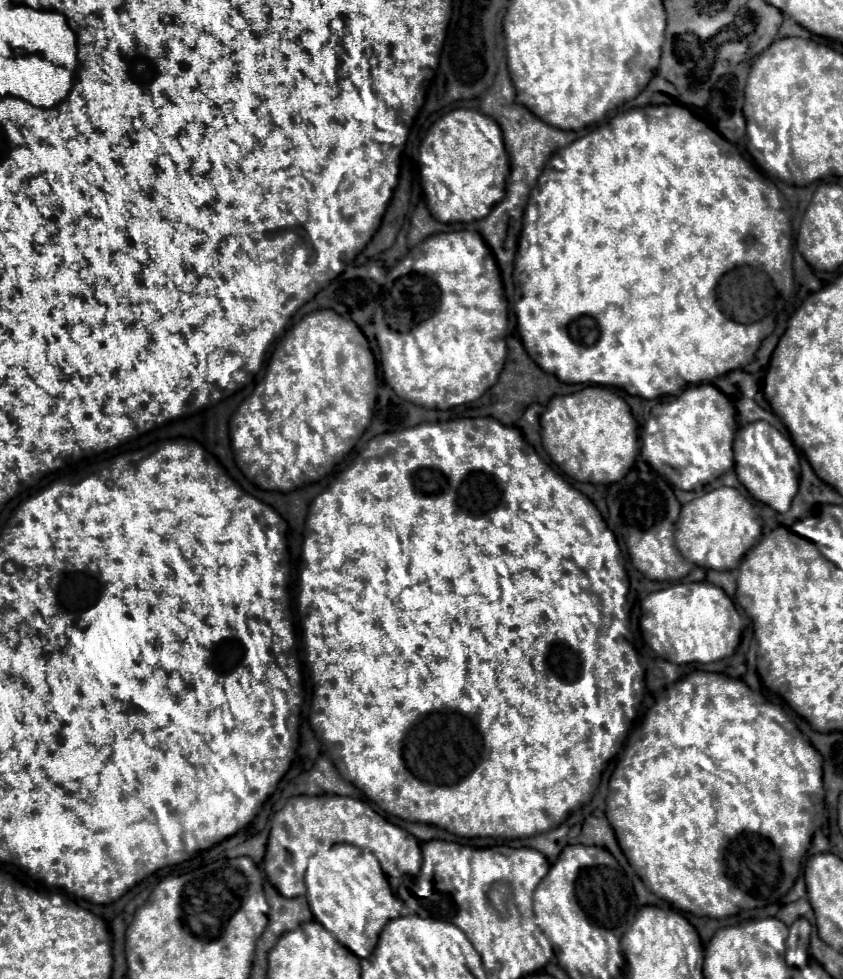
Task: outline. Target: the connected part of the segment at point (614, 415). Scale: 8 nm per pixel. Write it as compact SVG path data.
M588 386L568 396L554 396L540 418L542 446L560 470L590 484L612 484L622 480L632 468L638 452L636 420L630 406L612 390Z

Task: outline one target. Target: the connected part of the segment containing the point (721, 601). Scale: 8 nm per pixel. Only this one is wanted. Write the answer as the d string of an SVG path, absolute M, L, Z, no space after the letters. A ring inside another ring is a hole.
M680 582L652 592L641 601L640 632L646 644L668 662L677 665L716 662L732 656L740 644L740 634L730 622L730 604L726 592L714 584Z

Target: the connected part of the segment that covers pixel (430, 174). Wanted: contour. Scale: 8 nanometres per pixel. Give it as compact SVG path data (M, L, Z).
M456 108L432 124L420 144L420 174L426 204L440 222L472 222L488 216L494 204L504 198L506 178L510 174L510 160L504 150L500 126L486 114L468 108Z

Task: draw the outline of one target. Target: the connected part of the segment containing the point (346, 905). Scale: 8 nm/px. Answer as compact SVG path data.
M336 844L328 852L312 856L304 882L314 918L358 958L366 958L374 950L386 922L400 916L402 906L394 898L376 856L362 848Z

